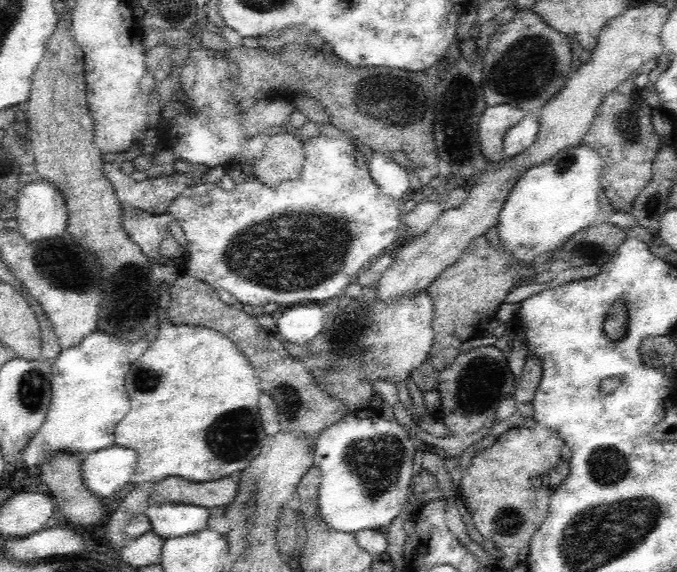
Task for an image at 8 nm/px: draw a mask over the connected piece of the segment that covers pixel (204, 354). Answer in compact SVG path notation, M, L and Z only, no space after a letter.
M168 320L160 322L158 336L150 344L150 348L140 355L136 362L126 372L126 392L130 394L132 408L124 415L124 418L116 424L114 432L115 444L124 448L132 448L136 452L138 462L134 467L134 472L129 482L133 486L140 486L147 483L155 483L166 477L182 476L183 479L193 480L195 483L205 483L211 480L218 480L228 476L236 476L243 471L262 451L263 441L266 438L263 425L261 424L260 413L258 412L258 400L261 395L261 388L258 386L258 375L254 372L249 360L236 348L236 345L221 332L210 330L210 328L200 328L200 326L190 326L190 324L170 324Z

